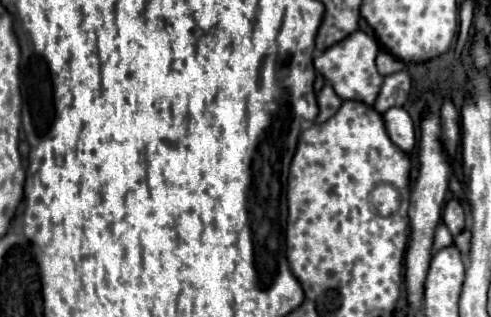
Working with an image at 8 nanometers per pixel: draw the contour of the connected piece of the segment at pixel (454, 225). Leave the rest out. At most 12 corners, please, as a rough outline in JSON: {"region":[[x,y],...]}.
{"region":[[459,200],[445,204],[443,222],[453,236],[465,226],[465,212]]}

